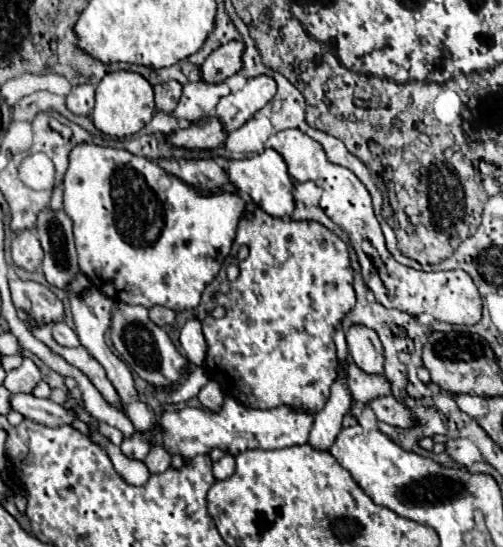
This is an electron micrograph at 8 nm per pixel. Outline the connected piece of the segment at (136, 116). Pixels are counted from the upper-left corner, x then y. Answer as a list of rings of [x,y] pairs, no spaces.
[[[110,72],[102,78],[102,82],[96,86],[96,104],[90,114],[94,126],[108,134],[108,136],[130,136],[136,134],[144,124],[150,122],[150,118],[156,112],[154,104],[154,92],[152,86],[136,72]]]

